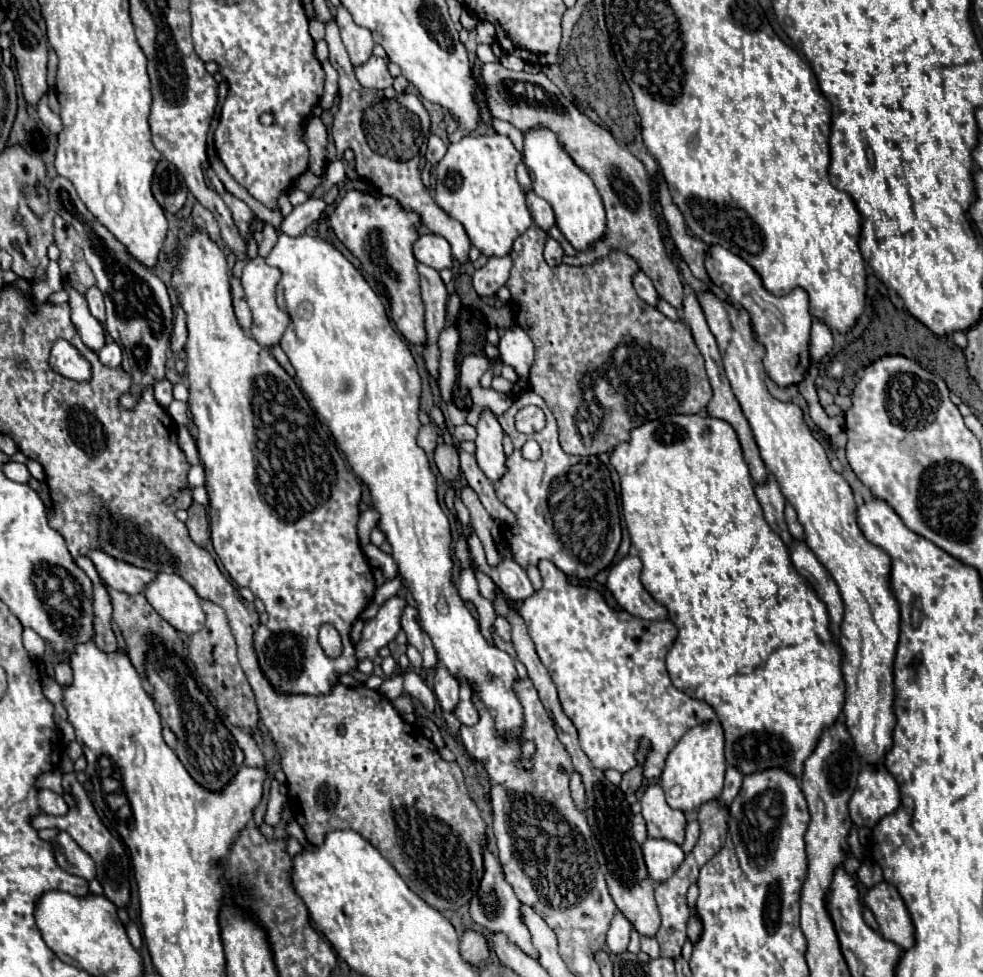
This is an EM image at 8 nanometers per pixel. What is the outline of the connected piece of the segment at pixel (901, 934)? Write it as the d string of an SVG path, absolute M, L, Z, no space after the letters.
M880 882L870 888L864 904L872 910L880 926L880 934L886 940L892 940L902 950L910 950L914 946L914 924L910 920L906 904L902 902L898 890L892 884Z

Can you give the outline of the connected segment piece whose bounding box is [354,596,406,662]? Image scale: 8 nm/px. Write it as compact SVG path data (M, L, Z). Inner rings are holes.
M394 596L380 606L378 614L372 620L364 624L362 638L354 646L358 662L366 658L374 660L378 650L396 638L396 634L400 632L400 616L404 606L406 606L406 600L400 596Z

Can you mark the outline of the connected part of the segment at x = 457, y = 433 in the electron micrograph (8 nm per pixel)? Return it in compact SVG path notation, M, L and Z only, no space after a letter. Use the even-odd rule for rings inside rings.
M462 424L454 430L454 440L456 442L464 442L464 440L474 440L476 438L476 430L470 424Z

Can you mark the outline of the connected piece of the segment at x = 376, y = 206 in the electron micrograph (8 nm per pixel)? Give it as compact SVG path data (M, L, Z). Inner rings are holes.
M358 190L346 192L346 196L336 206L330 216L330 226L336 238L362 262L362 268L378 280L390 298L392 320L396 322L400 334L410 344L426 344L424 328L424 304L420 298L420 278L416 270L416 258L412 254L412 244L418 238L420 218L414 212L406 212L390 196L374 198Z

